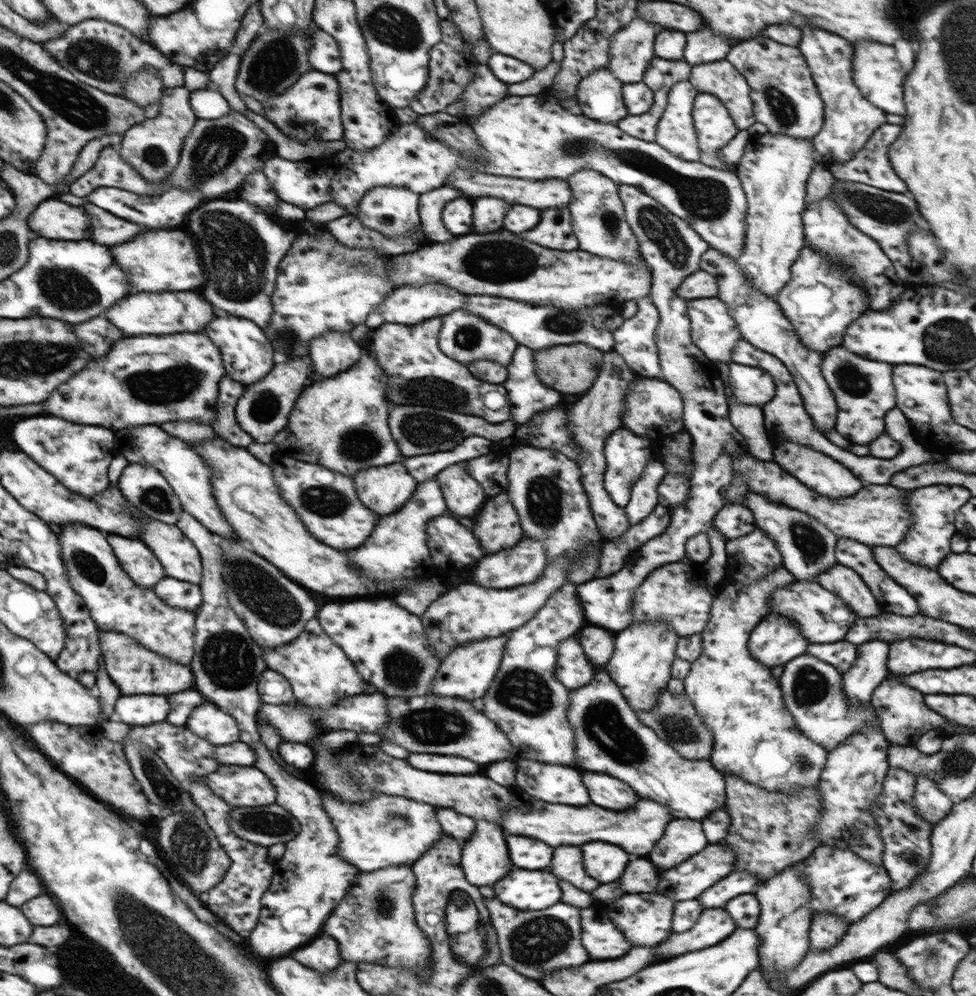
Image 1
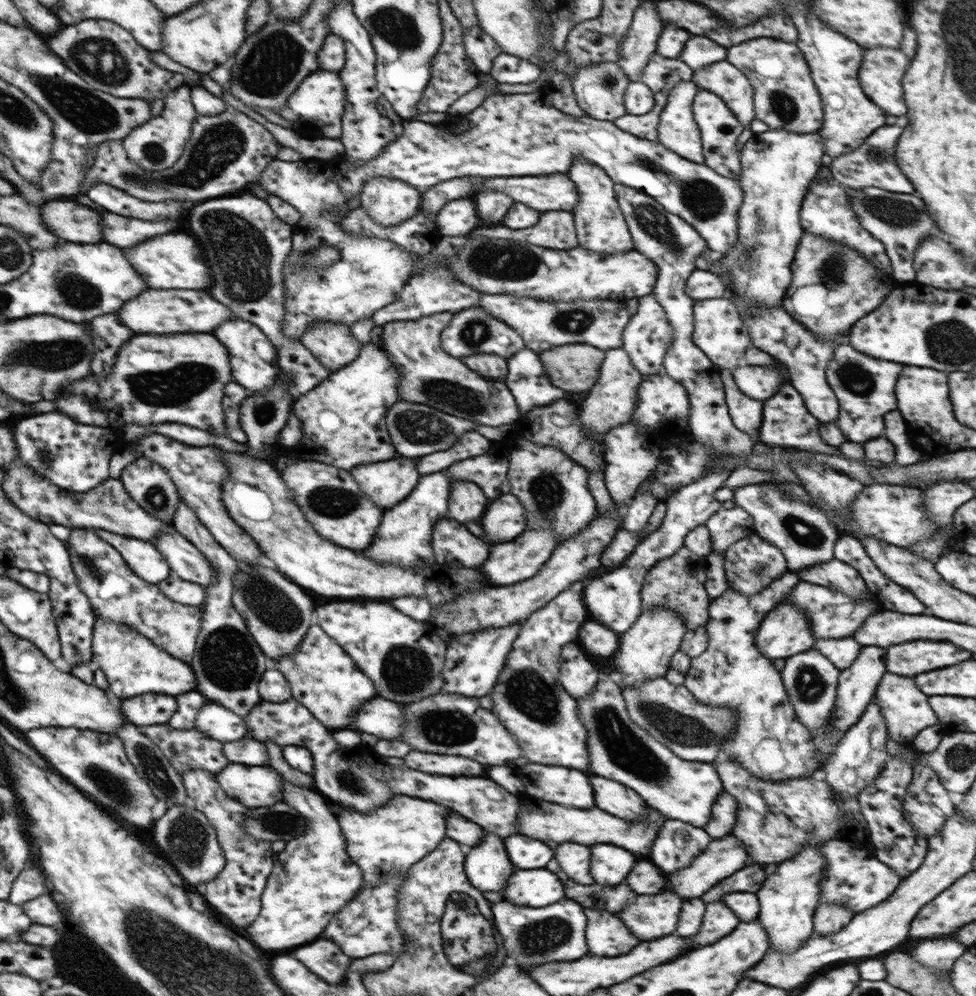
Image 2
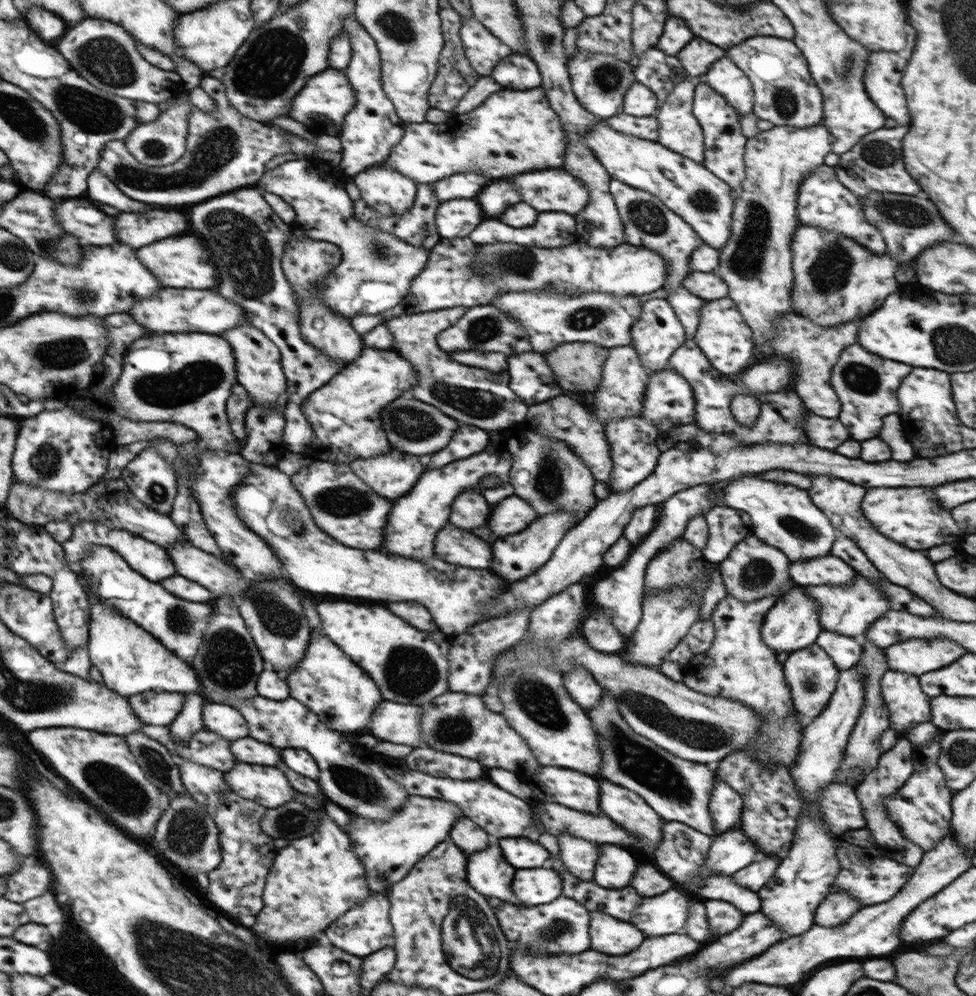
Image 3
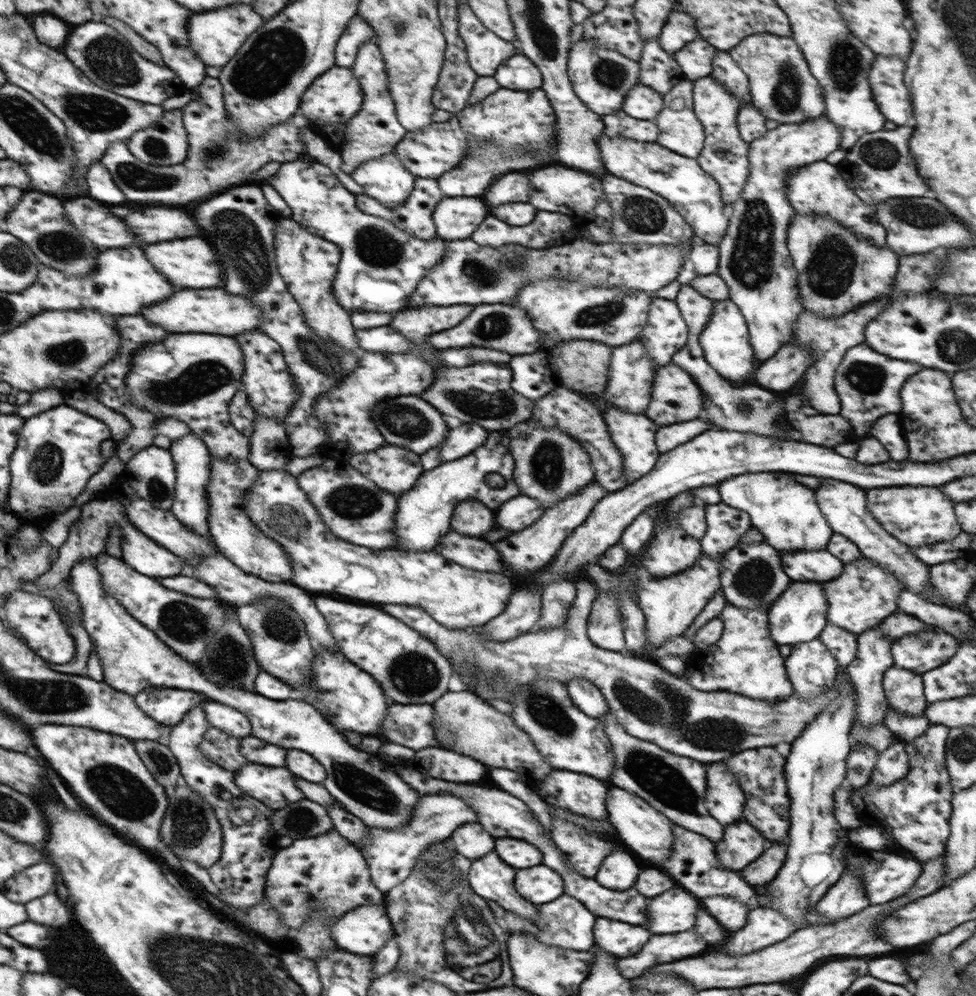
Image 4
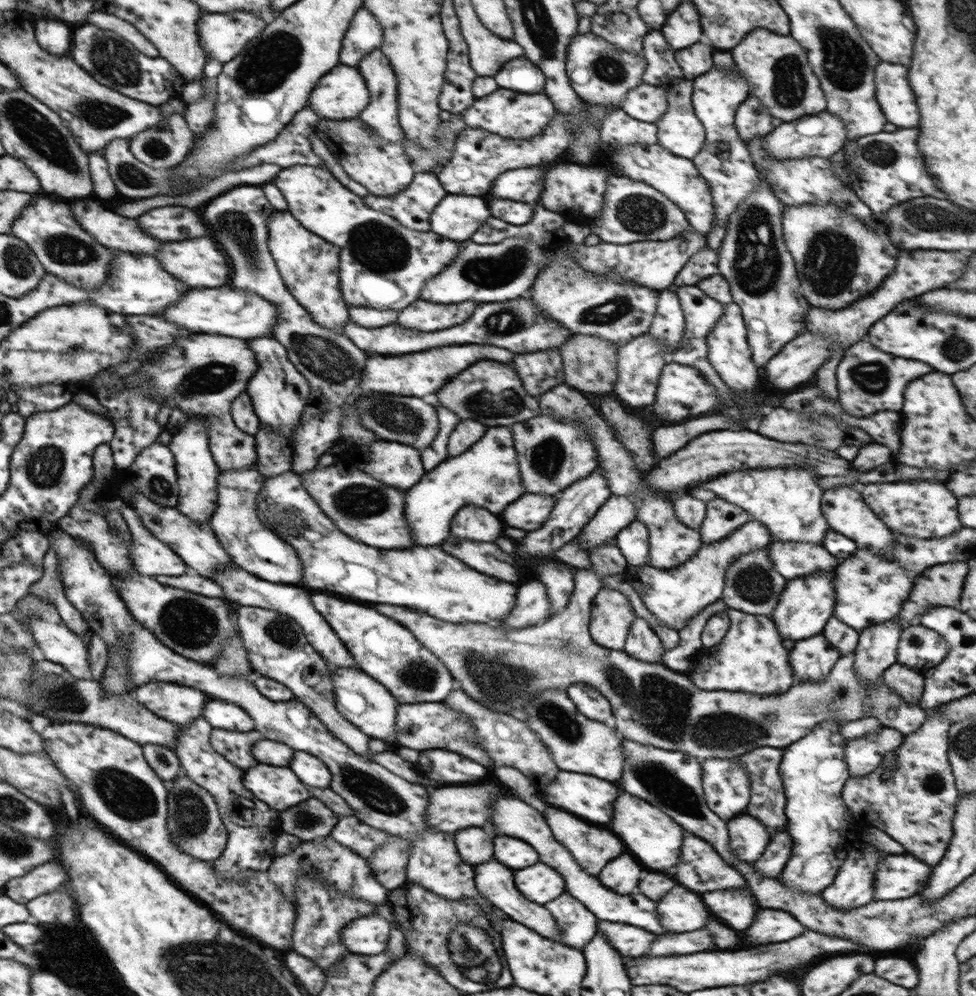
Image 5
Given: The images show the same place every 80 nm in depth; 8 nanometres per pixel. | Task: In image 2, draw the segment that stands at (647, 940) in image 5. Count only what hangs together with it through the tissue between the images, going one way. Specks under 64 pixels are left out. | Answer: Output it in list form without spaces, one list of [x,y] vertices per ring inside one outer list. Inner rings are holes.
[[[585,908],[584,914],[588,919],[585,937],[590,955],[618,956],[630,952],[638,944],[632,932],[610,912]]]

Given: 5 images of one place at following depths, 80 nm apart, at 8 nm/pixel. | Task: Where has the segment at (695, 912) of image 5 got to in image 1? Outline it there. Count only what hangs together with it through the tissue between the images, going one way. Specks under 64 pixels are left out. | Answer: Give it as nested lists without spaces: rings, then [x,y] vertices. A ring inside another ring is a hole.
[[[626,893],[614,900],[612,906],[602,910],[608,910],[608,918],[616,924],[616,928],[620,928],[620,932],[628,938],[632,946],[654,946],[672,932],[674,902],[668,896],[657,893]]]

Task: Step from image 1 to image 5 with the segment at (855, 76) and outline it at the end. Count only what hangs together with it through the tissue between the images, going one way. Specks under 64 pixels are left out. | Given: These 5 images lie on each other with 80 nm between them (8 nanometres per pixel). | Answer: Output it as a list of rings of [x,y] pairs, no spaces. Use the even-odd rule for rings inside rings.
[[[880,61],[874,72],[876,98],[887,122],[898,128],[918,128],[918,106],[906,80],[907,68],[900,63]]]

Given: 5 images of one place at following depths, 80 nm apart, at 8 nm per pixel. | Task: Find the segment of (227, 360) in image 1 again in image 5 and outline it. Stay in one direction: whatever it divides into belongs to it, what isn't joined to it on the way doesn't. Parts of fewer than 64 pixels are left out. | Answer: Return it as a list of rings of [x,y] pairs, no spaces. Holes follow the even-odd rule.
[[[273,336],[246,339],[245,343],[252,349],[257,360],[257,373],[248,381],[246,391],[250,395],[259,423],[262,428],[280,433],[293,448],[296,430],[300,426],[300,418],[309,393],[308,381],[288,360],[286,347]]]

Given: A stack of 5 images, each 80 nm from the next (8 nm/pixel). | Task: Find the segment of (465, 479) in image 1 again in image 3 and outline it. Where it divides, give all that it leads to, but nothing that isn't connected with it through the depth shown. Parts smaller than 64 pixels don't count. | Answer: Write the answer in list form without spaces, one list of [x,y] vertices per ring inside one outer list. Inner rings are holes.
[[[466,490],[455,496],[451,504],[449,522],[464,530],[484,526],[490,514],[491,505],[478,490]]]

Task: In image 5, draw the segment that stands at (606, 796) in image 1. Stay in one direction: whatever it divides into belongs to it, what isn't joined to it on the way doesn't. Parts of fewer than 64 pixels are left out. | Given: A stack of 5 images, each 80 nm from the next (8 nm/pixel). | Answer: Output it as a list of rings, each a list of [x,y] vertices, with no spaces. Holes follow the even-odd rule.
[[[620,792],[616,798],[614,816],[612,816],[612,832],[618,834],[618,838],[642,860],[644,866],[650,866],[650,870],[657,872],[666,870],[665,873],[668,874],[668,870],[673,870],[679,863],[683,828],[656,806],[628,792]]]

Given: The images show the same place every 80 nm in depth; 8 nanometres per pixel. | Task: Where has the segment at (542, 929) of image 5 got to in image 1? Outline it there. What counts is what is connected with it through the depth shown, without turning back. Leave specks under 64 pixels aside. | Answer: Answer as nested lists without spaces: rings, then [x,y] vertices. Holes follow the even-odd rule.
[[[476,820],[473,832],[466,842],[461,842],[462,870],[470,884],[492,887],[512,868],[506,840],[502,830],[486,820]]]

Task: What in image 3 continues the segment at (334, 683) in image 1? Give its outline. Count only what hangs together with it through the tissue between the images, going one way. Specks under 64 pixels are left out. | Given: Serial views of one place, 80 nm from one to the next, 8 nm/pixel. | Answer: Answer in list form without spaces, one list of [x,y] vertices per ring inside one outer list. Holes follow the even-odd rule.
[[[311,631],[304,658],[285,676],[291,698],[304,703],[332,730],[343,734],[367,732],[372,711],[382,700],[378,685],[361,670],[335,642],[318,631]]]

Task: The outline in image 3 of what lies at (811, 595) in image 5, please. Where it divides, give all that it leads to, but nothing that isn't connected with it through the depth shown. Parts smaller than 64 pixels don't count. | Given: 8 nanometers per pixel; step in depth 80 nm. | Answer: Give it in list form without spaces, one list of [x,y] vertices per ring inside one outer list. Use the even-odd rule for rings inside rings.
[[[795,585],[786,594],[780,595],[776,604],[766,613],[763,625],[761,626],[761,635],[764,644],[769,650],[778,655],[780,652],[794,652],[801,648],[806,648],[817,642],[818,635],[823,631],[820,626],[820,621],[817,617],[817,608],[819,604],[805,592],[802,585]]]

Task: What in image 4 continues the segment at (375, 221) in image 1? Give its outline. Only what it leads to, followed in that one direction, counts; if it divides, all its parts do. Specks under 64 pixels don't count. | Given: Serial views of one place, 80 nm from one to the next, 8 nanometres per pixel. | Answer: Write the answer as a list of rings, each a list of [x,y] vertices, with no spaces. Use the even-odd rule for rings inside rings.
[[[394,150],[380,158],[363,162],[352,176],[362,186],[366,196],[375,198],[385,206],[404,204],[413,191],[416,178],[404,168]]]

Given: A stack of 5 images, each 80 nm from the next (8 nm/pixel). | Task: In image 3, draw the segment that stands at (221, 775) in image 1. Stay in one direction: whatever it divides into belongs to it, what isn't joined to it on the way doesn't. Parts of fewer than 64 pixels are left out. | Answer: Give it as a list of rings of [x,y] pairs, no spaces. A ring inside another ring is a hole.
[[[236,763],[225,772],[225,783],[242,798],[249,798],[265,807],[277,807],[285,802],[292,801],[296,790],[290,786],[286,776],[274,766],[262,766],[261,764]]]

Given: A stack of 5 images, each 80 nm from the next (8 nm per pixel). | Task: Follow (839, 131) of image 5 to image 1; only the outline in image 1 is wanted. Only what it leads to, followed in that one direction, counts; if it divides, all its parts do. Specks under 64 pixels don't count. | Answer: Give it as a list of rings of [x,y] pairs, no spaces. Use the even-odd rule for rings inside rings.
[[[768,131],[750,136],[736,166],[735,173],[744,189],[748,208],[744,250],[734,260],[742,267],[749,283],[771,299],[789,281],[791,266],[806,243],[802,212],[807,206],[807,178],[816,164],[814,151],[811,140]]]

